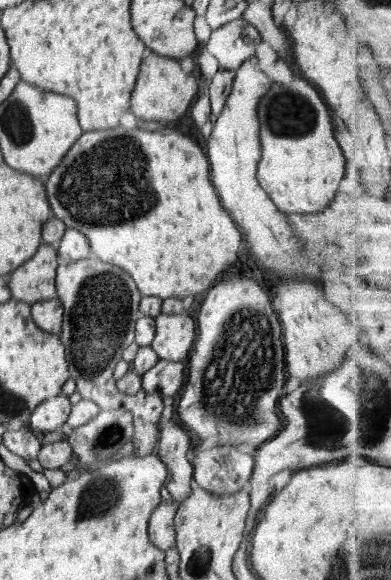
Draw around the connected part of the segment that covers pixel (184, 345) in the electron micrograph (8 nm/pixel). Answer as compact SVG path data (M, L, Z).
M185 313L155 318L155 336L150 345L160 360L186 361L194 346L195 321Z

